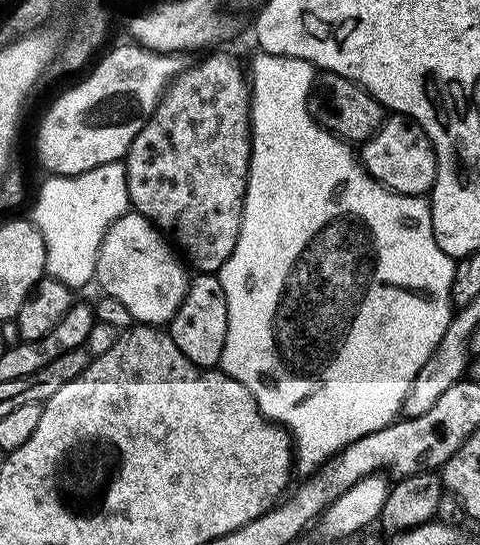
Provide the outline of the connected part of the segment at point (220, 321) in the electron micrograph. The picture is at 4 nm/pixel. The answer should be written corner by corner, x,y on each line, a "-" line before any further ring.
197,273
190,280
179,311
169,320
167,332
175,347
201,369
215,369
221,364
227,339
227,295
217,273

